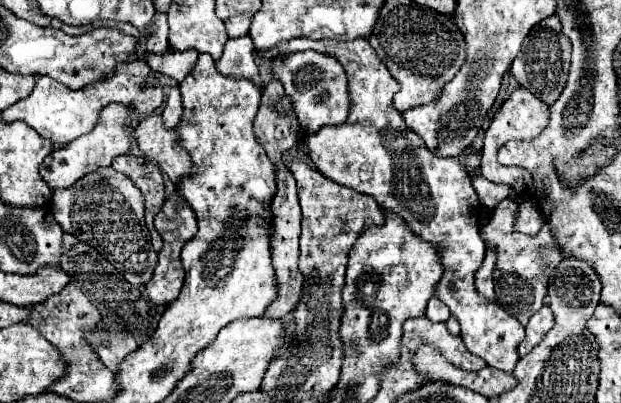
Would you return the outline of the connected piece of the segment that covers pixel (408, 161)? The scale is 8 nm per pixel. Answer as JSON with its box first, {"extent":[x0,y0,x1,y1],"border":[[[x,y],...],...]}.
{"extent":[257,37,525,373],"border":[[[299,37],[279,43],[269,51],[257,51],[257,55],[263,59],[273,59],[283,53],[305,49],[333,55],[343,65],[351,97],[345,125],[323,127],[321,131],[305,137],[309,157],[317,171],[339,185],[347,185],[363,195],[371,195],[377,199],[383,211],[401,215],[401,219],[405,219],[407,227],[419,239],[437,245],[443,275],[437,283],[435,297],[441,299],[449,307],[451,315],[459,321],[465,347],[473,355],[485,359],[487,365],[511,373],[519,361],[517,347],[525,339],[525,327],[507,315],[495,301],[483,299],[475,289],[473,279],[485,257],[485,241],[479,235],[479,199],[469,175],[463,171],[457,159],[435,157],[425,147],[423,139],[405,127],[403,115],[393,107],[393,95],[399,91],[399,83],[391,77],[367,39],[313,41]]]}

